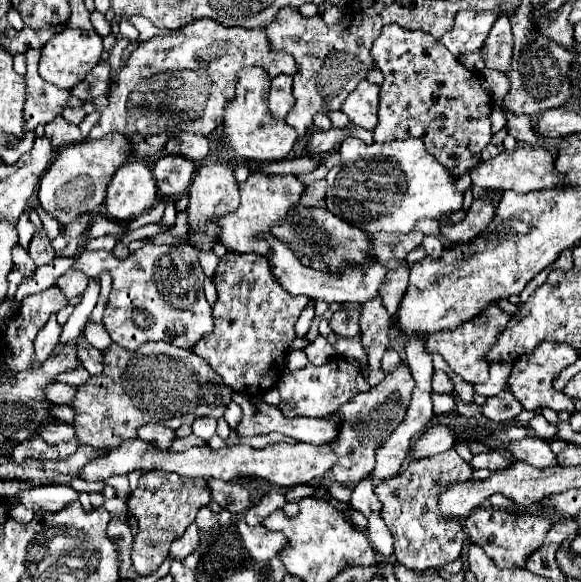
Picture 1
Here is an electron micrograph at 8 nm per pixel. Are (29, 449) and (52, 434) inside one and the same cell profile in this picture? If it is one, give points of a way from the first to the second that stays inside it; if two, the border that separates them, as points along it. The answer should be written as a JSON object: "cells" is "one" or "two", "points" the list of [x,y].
{"cells":"two","points":[[38,436],[41,436],[42,439],[46,441],[46,443],[48,443],[48,445],[58,445],[61,442],[67,442],[72,440],[77,441]]}

